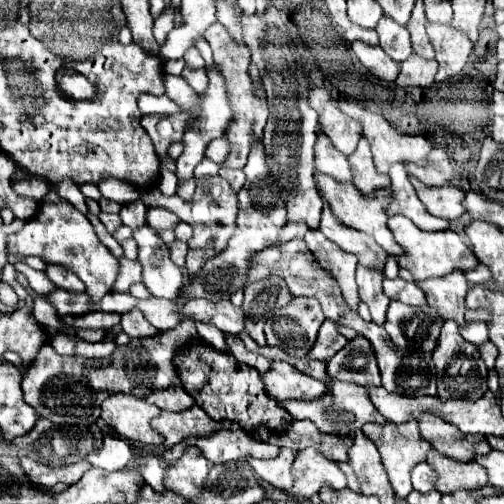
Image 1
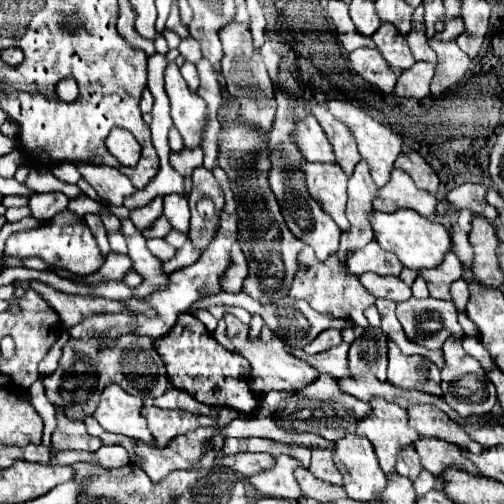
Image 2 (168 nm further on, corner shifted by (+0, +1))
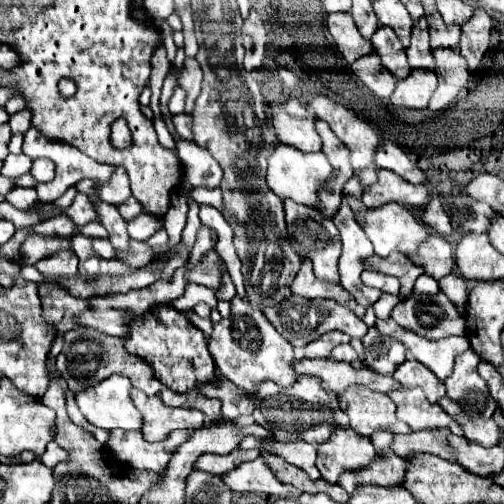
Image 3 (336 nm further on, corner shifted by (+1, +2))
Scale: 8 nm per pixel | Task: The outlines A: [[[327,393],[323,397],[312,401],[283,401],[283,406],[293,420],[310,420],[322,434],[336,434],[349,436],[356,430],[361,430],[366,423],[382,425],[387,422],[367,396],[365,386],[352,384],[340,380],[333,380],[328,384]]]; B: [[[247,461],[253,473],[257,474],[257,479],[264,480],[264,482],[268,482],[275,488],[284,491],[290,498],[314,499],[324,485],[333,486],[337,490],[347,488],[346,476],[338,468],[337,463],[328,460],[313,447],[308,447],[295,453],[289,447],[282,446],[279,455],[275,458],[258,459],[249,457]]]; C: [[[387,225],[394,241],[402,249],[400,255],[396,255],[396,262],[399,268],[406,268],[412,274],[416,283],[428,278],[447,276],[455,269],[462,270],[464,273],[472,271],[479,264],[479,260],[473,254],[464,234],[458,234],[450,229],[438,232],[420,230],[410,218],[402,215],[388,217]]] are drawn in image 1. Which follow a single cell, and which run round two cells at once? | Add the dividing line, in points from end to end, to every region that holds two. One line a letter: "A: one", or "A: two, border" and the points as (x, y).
A: one
B: two, border (297, 453), (290, 468), (292, 483), (283, 490)
C: one

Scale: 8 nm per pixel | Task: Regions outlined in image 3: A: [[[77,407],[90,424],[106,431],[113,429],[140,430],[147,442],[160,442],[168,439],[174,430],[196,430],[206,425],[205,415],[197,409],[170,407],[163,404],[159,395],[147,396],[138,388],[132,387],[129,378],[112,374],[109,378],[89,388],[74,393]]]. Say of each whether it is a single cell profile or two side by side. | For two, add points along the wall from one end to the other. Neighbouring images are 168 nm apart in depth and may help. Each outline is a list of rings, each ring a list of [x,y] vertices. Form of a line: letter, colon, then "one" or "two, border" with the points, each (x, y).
A: two, border (132, 387), (129, 390), (129, 395), (142, 420), (140, 429)

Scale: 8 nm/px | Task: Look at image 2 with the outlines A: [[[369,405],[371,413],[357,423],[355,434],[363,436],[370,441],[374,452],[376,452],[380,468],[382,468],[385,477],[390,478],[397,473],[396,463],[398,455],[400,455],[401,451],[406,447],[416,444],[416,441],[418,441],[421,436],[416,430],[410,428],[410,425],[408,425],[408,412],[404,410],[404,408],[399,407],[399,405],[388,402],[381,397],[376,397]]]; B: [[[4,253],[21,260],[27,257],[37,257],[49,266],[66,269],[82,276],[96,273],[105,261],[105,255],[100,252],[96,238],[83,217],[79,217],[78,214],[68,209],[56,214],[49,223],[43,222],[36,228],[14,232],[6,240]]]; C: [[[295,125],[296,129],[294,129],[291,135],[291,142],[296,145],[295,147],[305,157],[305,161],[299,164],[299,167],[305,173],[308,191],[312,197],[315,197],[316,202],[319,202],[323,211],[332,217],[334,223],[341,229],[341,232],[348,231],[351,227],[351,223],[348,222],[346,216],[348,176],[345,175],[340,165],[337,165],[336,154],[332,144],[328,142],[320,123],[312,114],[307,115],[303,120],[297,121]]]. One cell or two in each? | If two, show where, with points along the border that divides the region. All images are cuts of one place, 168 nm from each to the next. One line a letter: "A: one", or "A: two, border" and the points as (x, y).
A: one
B: one
C: two, border (305, 160), (321, 162), (336, 164)

